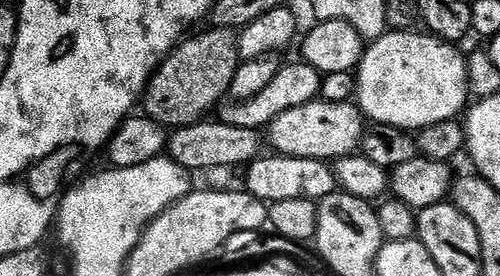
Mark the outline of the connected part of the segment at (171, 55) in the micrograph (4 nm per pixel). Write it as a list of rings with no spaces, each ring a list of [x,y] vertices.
[[[213,29],[196,35],[193,39],[185,38],[183,42],[172,48],[158,66],[148,76],[142,93],[148,97],[148,108],[143,111],[147,118],[164,129],[175,129],[199,123],[205,118],[204,113],[220,98],[222,100],[228,91],[228,82],[231,80],[233,70],[238,63],[238,55],[234,50],[234,39],[227,35],[224,29]]]

